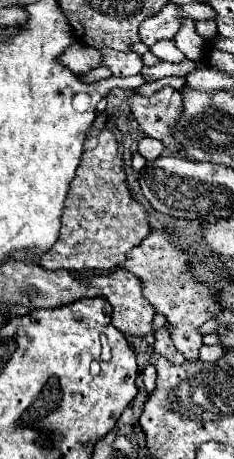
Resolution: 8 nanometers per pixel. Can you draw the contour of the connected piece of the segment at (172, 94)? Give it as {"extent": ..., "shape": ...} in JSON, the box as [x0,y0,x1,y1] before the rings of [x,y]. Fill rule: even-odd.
{"extent":[125,87,181,151],"shape":[[[163,87],[151,97],[141,95],[137,89],[129,89],[125,97],[135,121],[149,137],[163,141],[171,151],[181,151],[169,131],[181,113],[181,93],[177,89]]]}

